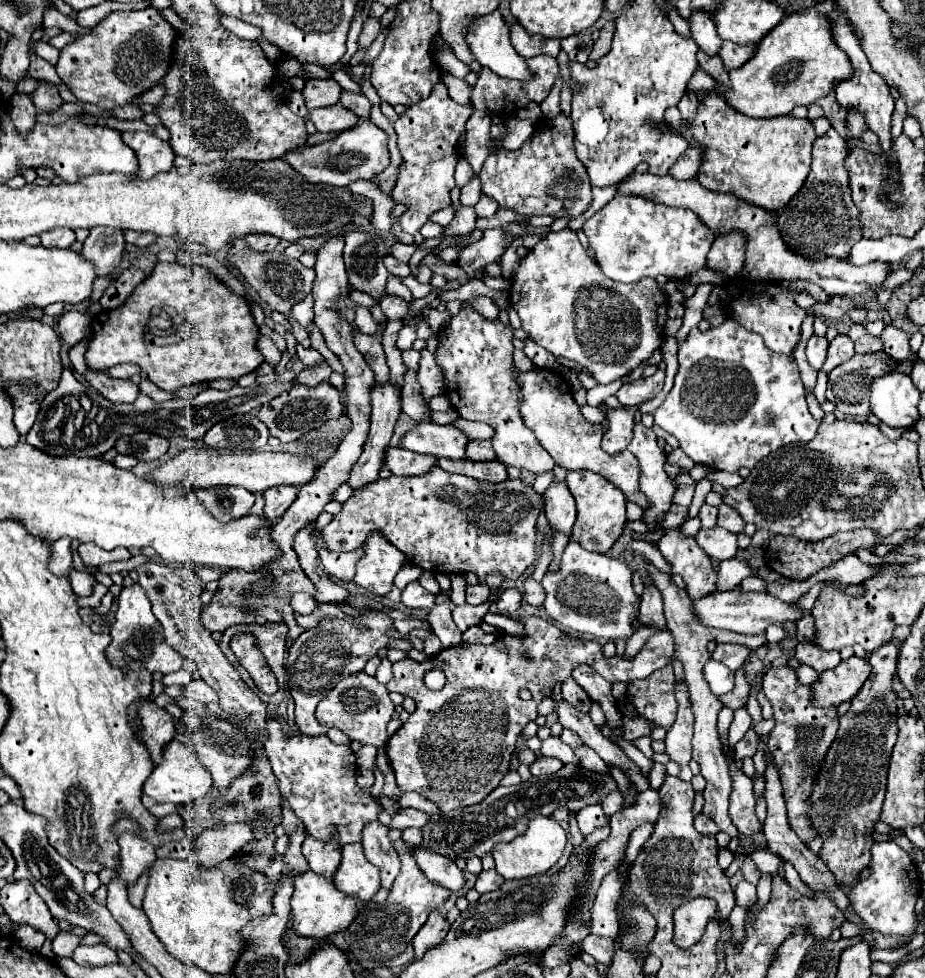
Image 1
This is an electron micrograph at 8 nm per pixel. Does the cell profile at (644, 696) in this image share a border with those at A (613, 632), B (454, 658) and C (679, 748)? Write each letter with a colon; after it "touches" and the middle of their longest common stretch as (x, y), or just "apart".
A: apart
B: touches (649, 674)
C: touches (677, 705)

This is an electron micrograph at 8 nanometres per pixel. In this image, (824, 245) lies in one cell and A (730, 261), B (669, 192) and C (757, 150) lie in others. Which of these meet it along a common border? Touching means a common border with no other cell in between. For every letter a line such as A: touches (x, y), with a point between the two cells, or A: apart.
A: apart
B: touches (799, 253)
C: touches (805, 178)

